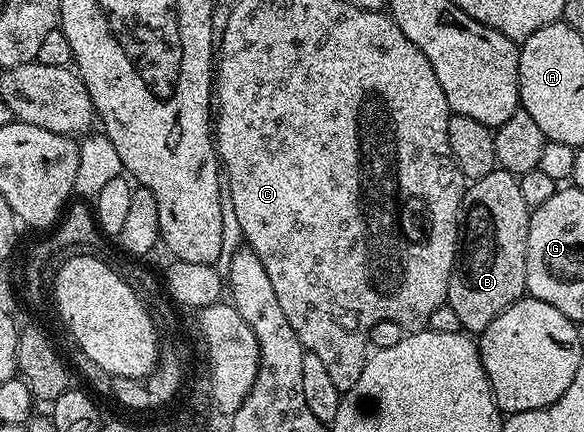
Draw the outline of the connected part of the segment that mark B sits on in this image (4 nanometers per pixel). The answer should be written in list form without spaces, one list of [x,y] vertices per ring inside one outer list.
[[[496,169],[469,184],[466,194],[462,197],[460,250],[454,261],[446,294],[448,306],[455,311],[456,317],[460,317],[463,332],[482,332],[501,311],[508,309],[517,299],[527,294],[526,250],[531,210],[520,194],[517,175]]]

